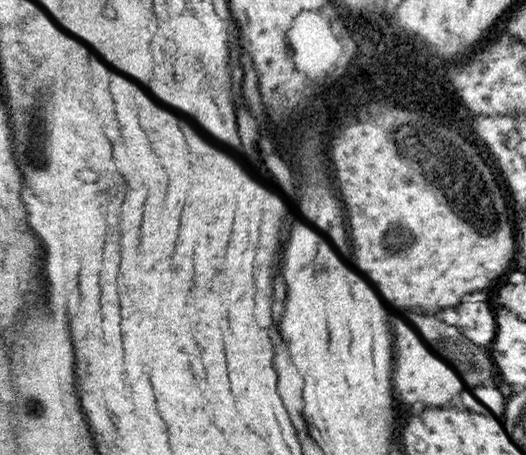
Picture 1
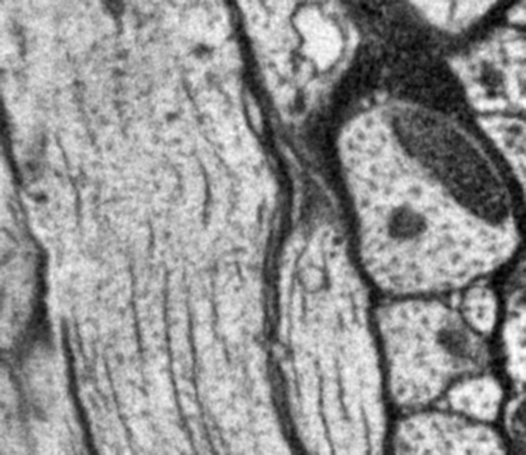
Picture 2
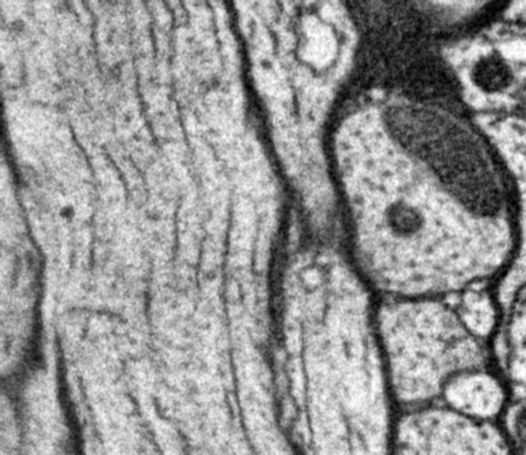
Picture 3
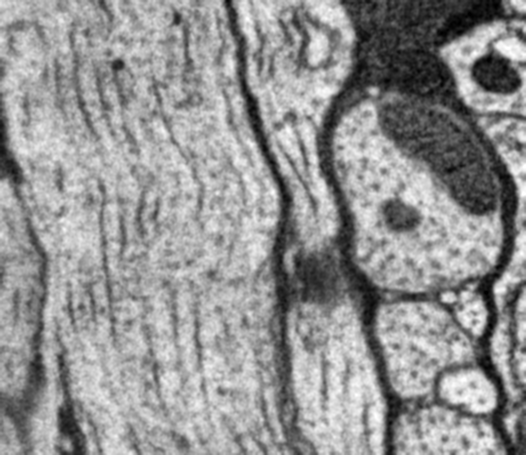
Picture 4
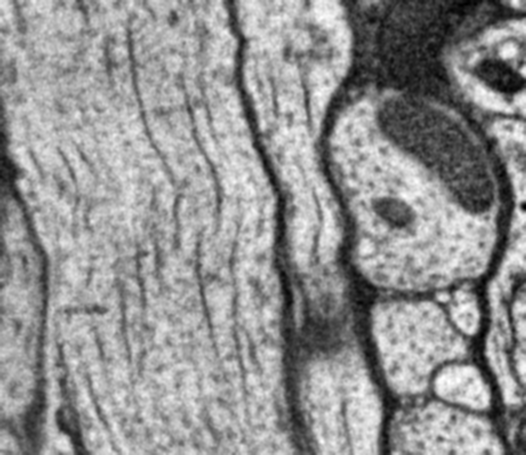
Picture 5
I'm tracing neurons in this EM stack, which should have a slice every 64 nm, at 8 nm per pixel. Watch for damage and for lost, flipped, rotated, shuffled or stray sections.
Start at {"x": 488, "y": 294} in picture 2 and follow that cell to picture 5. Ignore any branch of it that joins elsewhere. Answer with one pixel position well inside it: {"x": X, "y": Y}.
{"x": 468, "y": 311}

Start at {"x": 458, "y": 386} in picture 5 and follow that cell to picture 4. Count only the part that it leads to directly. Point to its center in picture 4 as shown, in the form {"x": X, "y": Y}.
{"x": 469, "y": 388}

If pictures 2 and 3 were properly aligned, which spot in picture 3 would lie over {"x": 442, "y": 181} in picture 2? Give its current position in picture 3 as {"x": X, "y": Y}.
{"x": 441, "y": 178}

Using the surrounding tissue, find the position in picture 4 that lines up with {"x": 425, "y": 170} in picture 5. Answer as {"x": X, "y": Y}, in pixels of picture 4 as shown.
{"x": 425, "y": 170}

